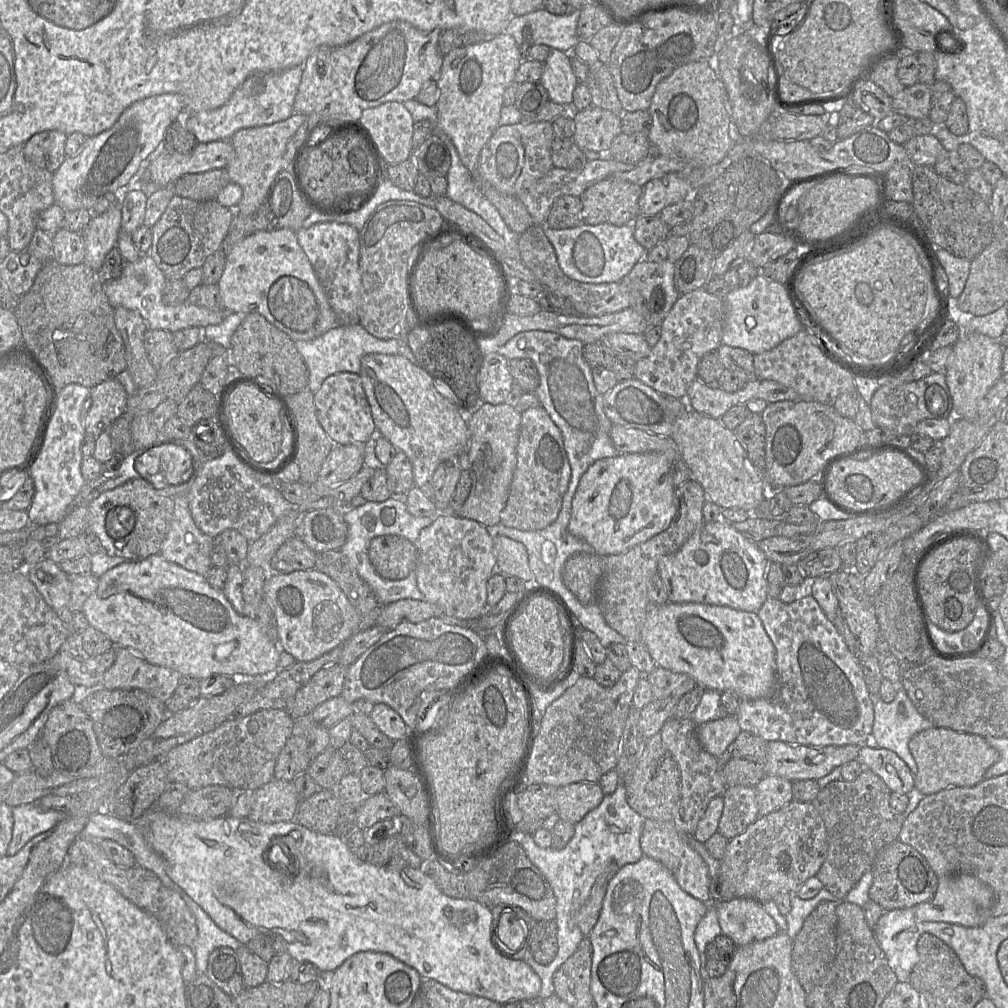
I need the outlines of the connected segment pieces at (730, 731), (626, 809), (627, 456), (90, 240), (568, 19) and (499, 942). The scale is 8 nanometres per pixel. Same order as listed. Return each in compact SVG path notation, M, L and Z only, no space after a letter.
M725 716L697 726L696 732L702 748L720 758L741 731L735 716Z
M619 779L616 790L605 795L598 807L574 825L575 832L568 844L560 850L540 848L532 834L520 834L516 841L522 846L530 861L543 873L556 897L557 944L558 951L548 965L537 963L530 950L525 961L541 979L539 996L542 1000L555 995L553 976L555 971L576 951L584 936L575 921L575 915L588 899L591 889L598 878L609 866L619 868L635 863L643 857L640 837L645 818L635 812L627 803L626 790Z
M620 453L615 457L603 458L595 461L580 478L578 487L572 500L572 509L570 520L568 523L568 531L573 536L580 538L589 544L594 552L600 556L608 556L620 554L628 549L645 542L651 537L661 533L667 529L676 514L676 506L674 499L675 487L671 481L670 470L675 460L663 453Z
M121 203L103 214L93 216L82 233L86 248L84 263L98 271L105 256L116 247L121 230Z
M539 9L525 15L515 15L507 26L506 33L514 37L517 45L524 41L523 28L529 26L533 44L545 44L552 49L567 52L580 41L577 24L581 10L575 9L568 15L555 15Z
M504 911L499 919L495 943L504 954L510 955L514 949L524 947L524 940L529 939L529 931L524 921L513 911Z

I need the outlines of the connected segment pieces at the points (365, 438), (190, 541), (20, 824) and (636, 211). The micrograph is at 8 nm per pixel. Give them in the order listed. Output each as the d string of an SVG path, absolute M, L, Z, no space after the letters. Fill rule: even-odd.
M340 372L327 377L314 394L314 403L319 423L333 442L366 444L380 434L358 373Z
M187 496L174 497L173 516L159 554L170 562L206 577L212 566L211 550L215 541L216 539L203 533L195 524Z
M38 803L12 807L13 832L7 855L16 855L31 839L54 829L67 814L58 811L45 811Z
M616 178L604 179L590 186L581 196L582 222L588 225L632 224L640 214L643 187Z

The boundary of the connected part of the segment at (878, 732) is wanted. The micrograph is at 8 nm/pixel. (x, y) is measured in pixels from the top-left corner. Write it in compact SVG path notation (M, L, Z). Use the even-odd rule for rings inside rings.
M900 683L897 684L896 687L896 696L890 703L883 702L880 698L880 694L871 697L874 711L871 741L878 747L889 749L896 753L906 763L914 776L917 773L917 765L909 750L909 741L919 732L935 726L931 721L919 714L919 712L915 709L909 700L905 690L901 687ZM900 705L904 705L905 707L904 714L899 712L898 707Z

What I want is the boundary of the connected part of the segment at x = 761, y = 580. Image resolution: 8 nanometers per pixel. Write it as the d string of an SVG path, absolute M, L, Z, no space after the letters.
M723 521L704 522L674 554L658 560L658 574L668 601L726 606L757 613L766 601L766 571L770 561L757 547Z

